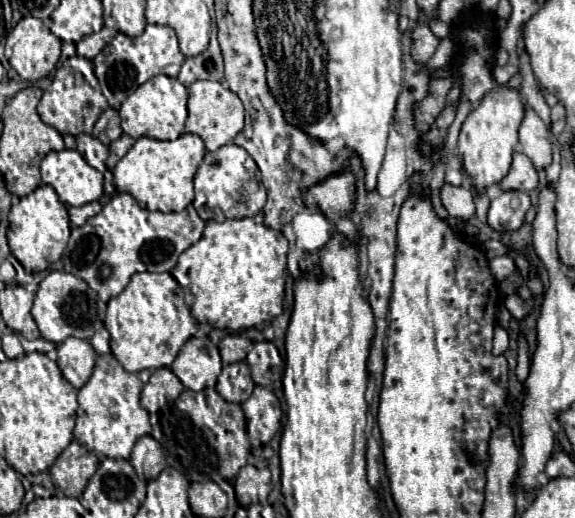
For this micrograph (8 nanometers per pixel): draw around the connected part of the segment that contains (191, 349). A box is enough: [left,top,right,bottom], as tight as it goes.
[171,336,222,392]

